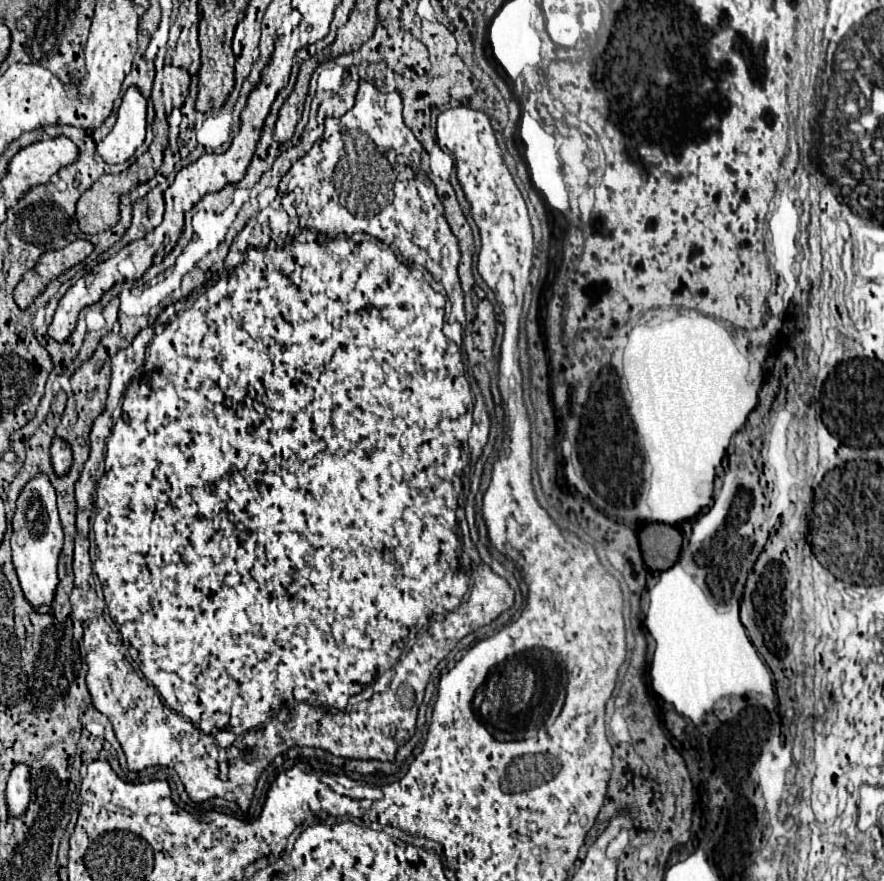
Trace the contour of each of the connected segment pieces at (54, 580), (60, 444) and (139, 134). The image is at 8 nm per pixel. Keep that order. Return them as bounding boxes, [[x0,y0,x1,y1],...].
[[11,475,63,613],[51,439,73,477],[99,85,147,163]]

